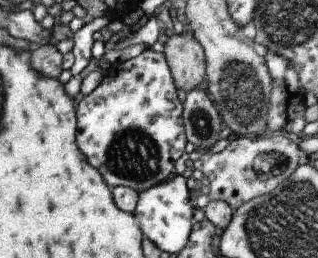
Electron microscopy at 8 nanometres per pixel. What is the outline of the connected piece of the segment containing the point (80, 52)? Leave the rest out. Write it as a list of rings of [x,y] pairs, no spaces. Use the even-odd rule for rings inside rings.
[[[109,16],[98,17],[97,19],[86,23],[86,25],[73,34],[75,45],[73,53],[75,61],[71,67],[73,76],[80,74],[92,59],[92,45],[94,44],[94,35],[98,29],[104,29],[109,24],[111,18]]]

